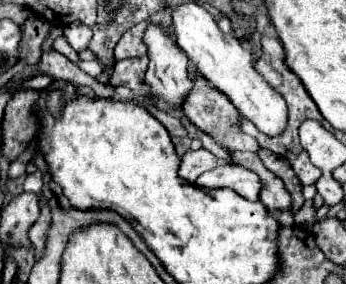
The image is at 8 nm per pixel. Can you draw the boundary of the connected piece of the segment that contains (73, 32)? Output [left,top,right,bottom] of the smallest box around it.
[64,22,94,52]

